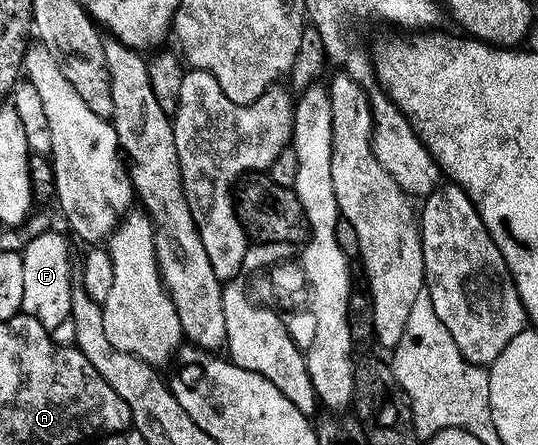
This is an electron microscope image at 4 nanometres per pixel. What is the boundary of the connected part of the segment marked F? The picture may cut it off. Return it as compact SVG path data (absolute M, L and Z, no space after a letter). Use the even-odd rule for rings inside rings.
M44 231L22 247L22 305L23 314L34 317L43 327L55 329L69 322L72 314L72 263L68 260L68 243L56 231Z

